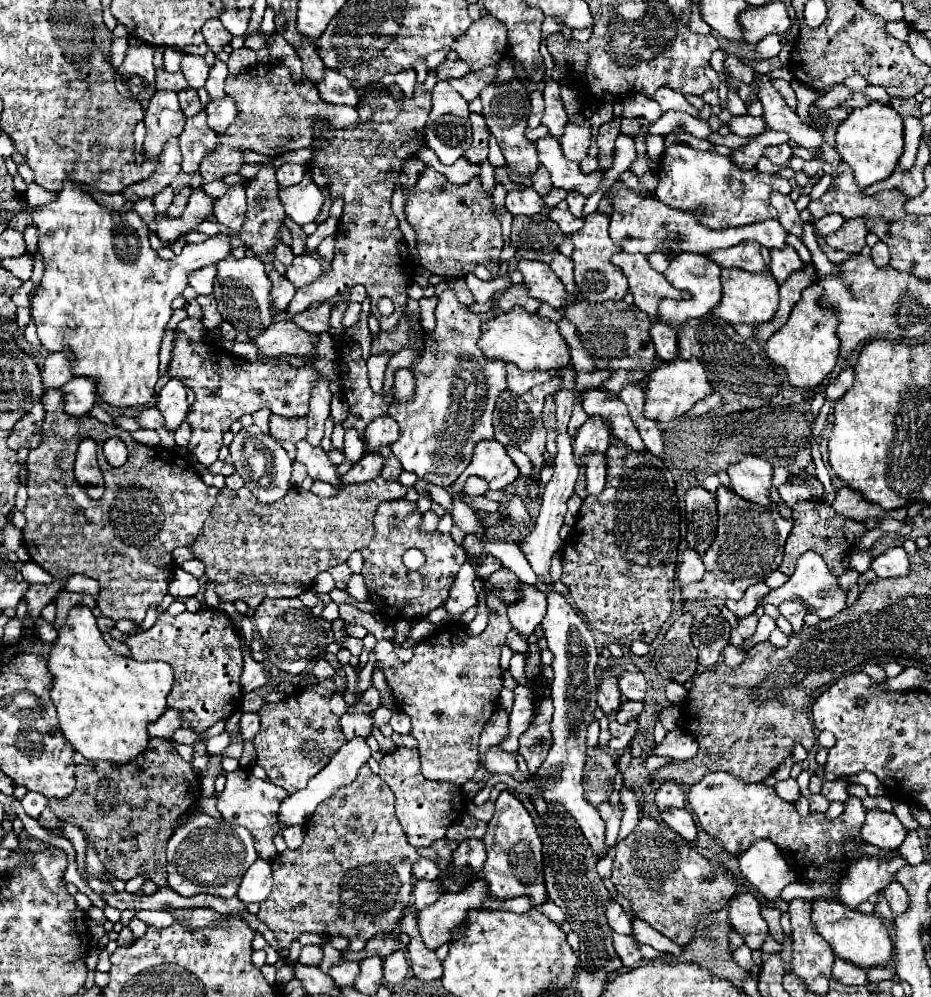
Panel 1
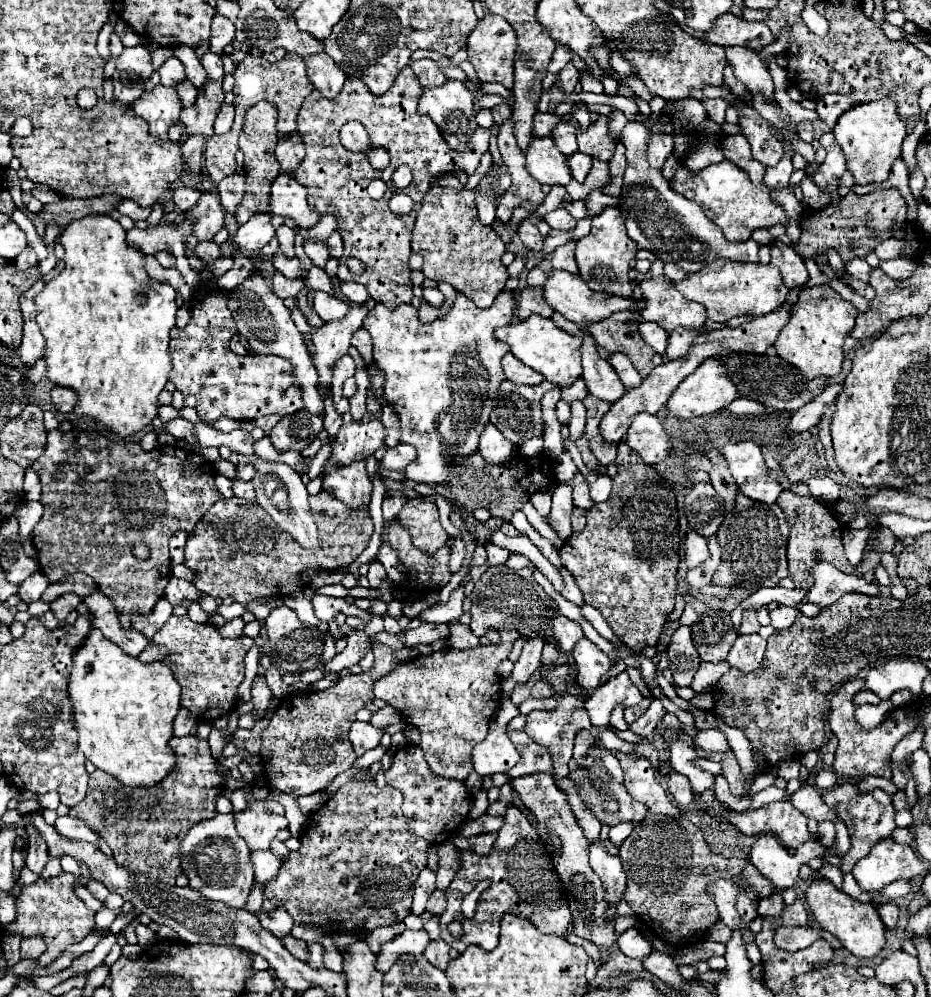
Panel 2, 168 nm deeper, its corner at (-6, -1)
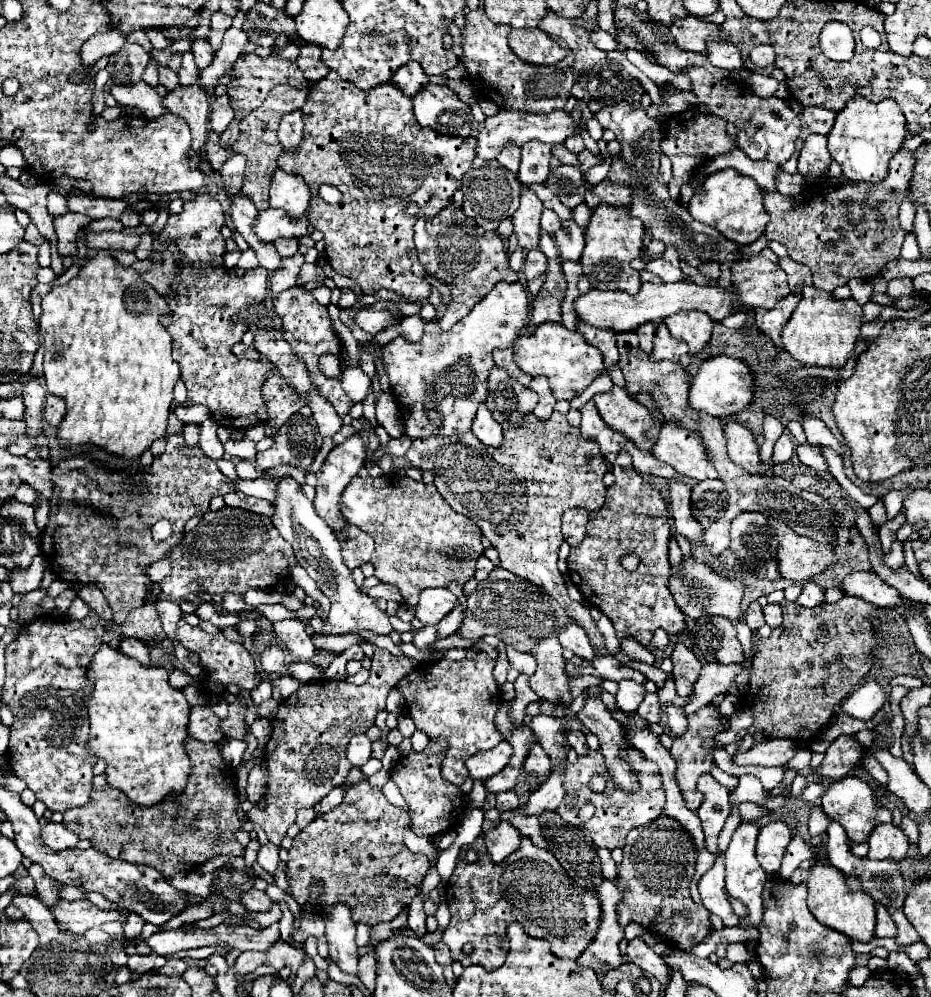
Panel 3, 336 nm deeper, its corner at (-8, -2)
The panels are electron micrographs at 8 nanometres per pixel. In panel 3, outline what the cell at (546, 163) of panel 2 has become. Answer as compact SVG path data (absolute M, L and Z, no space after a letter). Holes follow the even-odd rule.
M529 141L521 147L521 165L517 179L521 183L543 183L551 169L551 145Z

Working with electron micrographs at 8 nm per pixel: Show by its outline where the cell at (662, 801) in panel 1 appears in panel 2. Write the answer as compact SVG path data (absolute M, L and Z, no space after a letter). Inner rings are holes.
M671 772L671 778L669 778L667 784L669 784L669 792L671 792L673 800L675 800L681 808L687 808L687 806L693 802L695 794L693 794L693 790L691 790L691 786L689 786L689 780L687 780L683 774Z

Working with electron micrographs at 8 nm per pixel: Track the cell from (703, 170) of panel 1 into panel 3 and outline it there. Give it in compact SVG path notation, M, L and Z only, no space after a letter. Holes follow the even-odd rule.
M723 169L705 179L703 195L691 199L689 213L693 215L693 219L709 227L715 227L719 233L723 233L733 243L751 245L763 235L769 223L769 215L763 211L761 199L763 199L763 191L751 177L739 175L733 169Z

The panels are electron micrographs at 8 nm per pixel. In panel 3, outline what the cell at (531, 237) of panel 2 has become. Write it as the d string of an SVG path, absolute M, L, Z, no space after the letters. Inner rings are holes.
M539 249L529 251L527 257L525 257L525 265L523 265L523 277L527 281L531 281L531 279L537 279L543 273L547 273L547 259L545 259L545 255Z

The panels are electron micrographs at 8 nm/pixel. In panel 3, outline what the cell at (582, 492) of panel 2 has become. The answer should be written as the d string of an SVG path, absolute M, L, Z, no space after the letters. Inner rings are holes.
M533 413L523 415L523 425L503 423L503 443L499 447L487 447L475 435L469 433L455 433L451 437L431 435L427 439L415 439L411 449L405 455L409 463L417 469L431 471L435 477L437 491L447 499L447 503L461 515L471 517L489 543L497 549L501 567L539 585L547 595L557 599L559 605L565 607L565 613L581 625L589 637L589 643L595 649L605 647L605 639L599 633L591 613L581 603L573 601L567 595L563 575L557 569L557 551L563 543L561 535L561 517L567 509L587 509L599 511L605 503L605 483L603 475L607 473L605 457L599 451L599 445L591 439L583 439L581 431L571 427L561 413L553 413L549 419L541 421Z

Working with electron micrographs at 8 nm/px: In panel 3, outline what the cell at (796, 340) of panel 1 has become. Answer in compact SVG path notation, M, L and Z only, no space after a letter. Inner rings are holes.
M803 287L801 301L783 327L781 341L785 351L809 367L843 367L853 355L861 327L861 307L853 299L833 299L831 293L817 287Z

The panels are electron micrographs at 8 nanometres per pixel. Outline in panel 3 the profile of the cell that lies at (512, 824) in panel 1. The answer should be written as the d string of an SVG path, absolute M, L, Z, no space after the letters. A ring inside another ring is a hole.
M481 837L471 845L461 847L457 867L445 887L445 903L449 905L451 921L443 933L443 943L449 947L453 961L459 961L463 967L481 965L487 971L503 965L501 961L489 961L487 957L503 953L507 927L513 921L517 921L529 937L547 939L551 943L551 953L559 959L577 959L595 939L601 923L599 893L573 883L553 853L535 847L529 839L523 839L521 849L503 863L487 861L487 847ZM469 849L479 853L477 863L463 861ZM465 941L475 947L471 955L461 951Z

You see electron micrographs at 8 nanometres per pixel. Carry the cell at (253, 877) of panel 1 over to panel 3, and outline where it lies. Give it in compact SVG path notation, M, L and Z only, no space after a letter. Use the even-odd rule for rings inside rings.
M273 843L261 845L257 863L259 863L267 873L275 875L275 873L277 873L277 867L279 867L279 845L273 845Z

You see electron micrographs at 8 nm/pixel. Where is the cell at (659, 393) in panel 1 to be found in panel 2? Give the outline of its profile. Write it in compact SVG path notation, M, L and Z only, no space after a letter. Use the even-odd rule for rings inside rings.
M707 358L703 360L697 370L693 374L689 374L671 394L669 402L667 402L667 412L675 418L693 418L693 416L703 416L703 414L711 414L715 410L725 408L727 404L731 404L737 398L737 388L735 384L729 380L725 368L719 364L717 358Z

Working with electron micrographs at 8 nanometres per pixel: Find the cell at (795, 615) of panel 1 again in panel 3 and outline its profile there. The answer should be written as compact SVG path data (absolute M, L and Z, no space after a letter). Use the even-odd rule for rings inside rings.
M767 605L763 607L763 615L765 615L765 623L771 627L771 629L777 629L783 621L783 615L781 615L781 605Z

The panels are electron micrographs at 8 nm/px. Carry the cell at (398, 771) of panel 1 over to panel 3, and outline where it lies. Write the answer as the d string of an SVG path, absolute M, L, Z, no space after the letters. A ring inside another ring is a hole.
M441 737L441 745L429 743L425 747L425 751L421 751L421 753L411 751L401 761L397 761L395 767L391 769L391 779L395 781L401 795L405 797L405 801L411 807L411 829L419 837L435 837L435 835L451 829L457 823L457 819L465 807L459 787L455 787L453 783L447 783L441 777L441 763L443 763L447 749L449 749L447 739Z

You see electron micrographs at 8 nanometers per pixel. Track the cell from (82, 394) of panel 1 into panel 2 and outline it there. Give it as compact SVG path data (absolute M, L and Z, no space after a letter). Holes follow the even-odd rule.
M55 386L53 390L51 390L51 402L53 402L53 406L59 410L59 412L63 412L63 414L67 414L67 412L71 412L73 408L75 408L75 402L77 402L77 394L75 394L75 390L69 390L69 388L65 388L65 386Z

